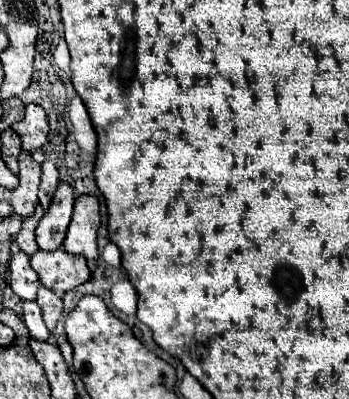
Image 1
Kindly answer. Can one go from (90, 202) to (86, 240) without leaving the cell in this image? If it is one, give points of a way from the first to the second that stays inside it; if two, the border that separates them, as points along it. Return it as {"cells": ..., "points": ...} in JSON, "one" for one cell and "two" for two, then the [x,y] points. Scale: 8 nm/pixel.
{"cells":"one","points":[[84,221]]}

